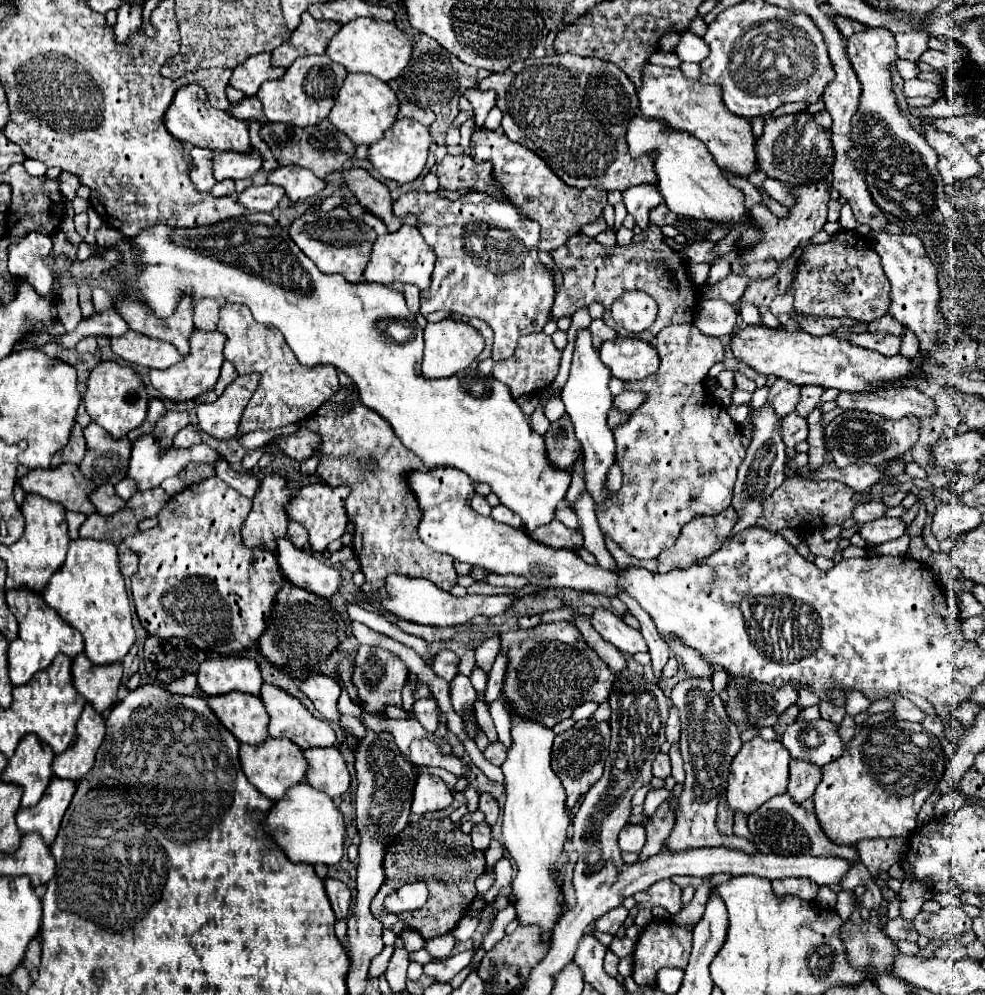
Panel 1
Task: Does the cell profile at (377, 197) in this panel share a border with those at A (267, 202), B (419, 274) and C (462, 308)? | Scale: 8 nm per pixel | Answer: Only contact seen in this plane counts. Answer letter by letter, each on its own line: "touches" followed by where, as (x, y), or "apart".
A: apart
B: touches (401, 226)
C: touches (403, 216)

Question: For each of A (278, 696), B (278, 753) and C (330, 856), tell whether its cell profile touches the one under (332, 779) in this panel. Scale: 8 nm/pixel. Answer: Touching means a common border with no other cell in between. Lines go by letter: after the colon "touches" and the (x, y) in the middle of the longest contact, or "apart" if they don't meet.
A: touches (318, 747)
B: touches (306, 765)
C: touches (318, 789)

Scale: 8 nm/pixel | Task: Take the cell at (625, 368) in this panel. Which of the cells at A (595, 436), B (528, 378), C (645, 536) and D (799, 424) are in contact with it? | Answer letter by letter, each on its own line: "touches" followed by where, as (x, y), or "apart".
A: touches (604, 363)
B: apart
C: touches (655, 370)
D: apart

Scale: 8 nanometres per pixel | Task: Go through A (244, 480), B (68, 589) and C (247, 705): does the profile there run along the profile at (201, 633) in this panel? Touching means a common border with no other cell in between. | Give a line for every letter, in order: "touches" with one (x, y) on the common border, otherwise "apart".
A: touches (233, 488)
B: touches (128, 588)
C: apart

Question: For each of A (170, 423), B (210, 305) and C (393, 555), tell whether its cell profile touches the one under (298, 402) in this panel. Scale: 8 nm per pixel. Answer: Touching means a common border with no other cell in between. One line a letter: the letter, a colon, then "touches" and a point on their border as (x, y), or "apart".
A: apart
B: touches (218, 315)
C: touches (315, 412)

